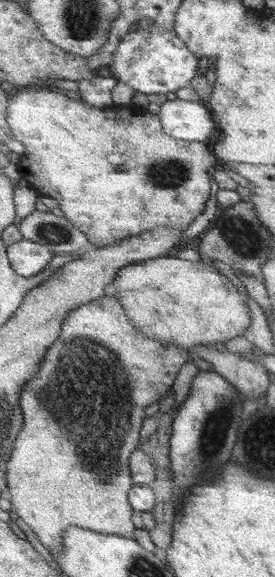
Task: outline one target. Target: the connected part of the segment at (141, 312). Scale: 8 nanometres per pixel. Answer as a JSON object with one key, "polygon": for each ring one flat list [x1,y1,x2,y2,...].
{"polygon":[[176,253,162,258,150,259,120,270,120,274,111,288,111,293,125,305,132,322,153,339,165,339,180,344,191,351,195,346,213,346,214,343,231,341,244,335,253,325,253,312,245,301,239,287,223,275,210,261,192,262,179,258]]}

